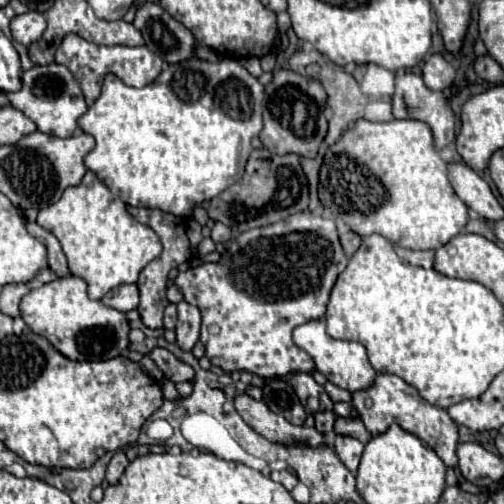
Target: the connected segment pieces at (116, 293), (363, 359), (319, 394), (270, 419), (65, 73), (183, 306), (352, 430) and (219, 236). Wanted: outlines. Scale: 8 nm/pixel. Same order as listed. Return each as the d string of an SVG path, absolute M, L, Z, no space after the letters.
M118 285L102 297L102 303L118 309L122 313L136 309L138 307L138 287L136 285Z
M310 319L304 325L298 325L294 329L294 333L292 333L292 339L294 339L294 343L300 349L304 349L312 357L316 369L328 381L332 381L334 385L338 385L338 387L342 387L342 389L346 389L350 393L352 391L358 391L358 389L368 389L368 385L372 385L372 381L376 377L376 371L372 369L372 365L368 361L368 355L366 355L364 345L360 345L356 341L336 341L336 339L328 337L324 321Z
M292 373L290 383L292 383L292 387L294 387L294 391L296 391L298 399L302 401L308 415L332 409L330 397L326 395L324 387L318 385L312 379L312 375L308 375L308 373Z
M240 393L234 399L234 407L238 415L260 435L278 443L294 443L304 441L308 445L324 445L322 435L314 427L298 427L286 421L284 417L272 413L262 401L252 399L246 393Z
M50 63L46 67L36 65L30 71L26 71L22 75L22 89L16 93L10 93L8 99L12 107L20 109L26 117L30 117L38 125L38 131L56 135L56 137L74 135L78 129L78 123L76 123L78 117L84 115L88 109L78 81L74 79L68 67L58 63Z
M186 301L178 303L178 323L176 323L176 345L182 351L192 351L200 337L200 311Z
M338 417L336 423L334 423L334 431L338 435L350 435L350 437L356 437L358 441L362 443L368 443L370 441L370 433L364 429L364 423L358 419L358 417Z
M216 223L214 227L212 227L212 241L214 243L226 243L228 239L230 239L230 229L226 227L226 225L220 225L220 223Z

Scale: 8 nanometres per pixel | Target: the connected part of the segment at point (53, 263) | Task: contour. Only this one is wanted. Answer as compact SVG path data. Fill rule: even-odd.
M28 221L28 223L26 223L26 229L28 229L28 233L30 233L32 237L36 237L40 243L46 245L46 249L48 249L48 267L50 267L58 277L66 277L70 271L68 271L66 257L64 257L64 253L62 253L62 247L60 247L58 239L56 239L52 233L48 233L46 229L42 229L42 227L40 227L38 223L34 223L34 221Z

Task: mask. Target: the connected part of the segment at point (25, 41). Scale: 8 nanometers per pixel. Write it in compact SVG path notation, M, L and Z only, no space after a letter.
M28 11L28 13L22 13L22 15L16 15L12 17L10 21L10 31L12 31L12 37L22 43L22 45L30 45L32 41L38 41L42 37L46 29L46 19L42 13L36 13L36 11Z

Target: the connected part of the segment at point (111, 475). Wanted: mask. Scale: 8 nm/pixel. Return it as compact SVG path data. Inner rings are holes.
M116 451L114 453L114 457L110 459L110 463L108 463L108 469L106 469L106 479L108 479L108 483L116 483L118 479L120 479L120 475L124 473L124 469L128 467L128 459L126 459L126 453L124 451Z

